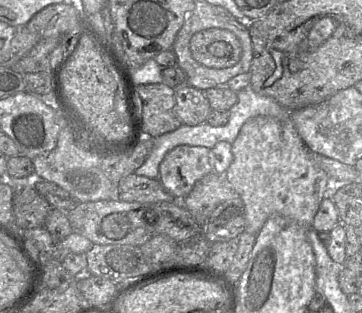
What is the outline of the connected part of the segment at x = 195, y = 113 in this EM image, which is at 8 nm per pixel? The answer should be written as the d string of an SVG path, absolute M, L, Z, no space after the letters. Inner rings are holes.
M192 86L173 90L175 113L182 125L197 126L205 123L212 109L203 91Z

